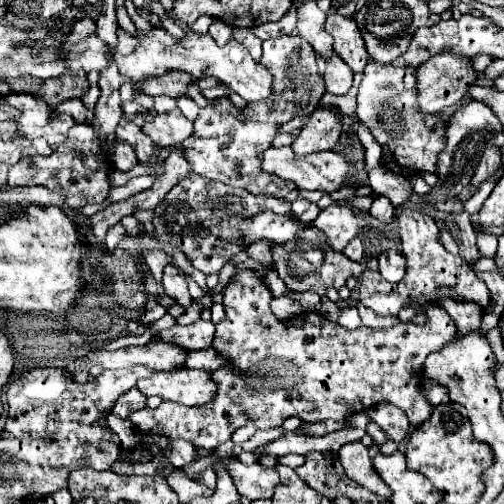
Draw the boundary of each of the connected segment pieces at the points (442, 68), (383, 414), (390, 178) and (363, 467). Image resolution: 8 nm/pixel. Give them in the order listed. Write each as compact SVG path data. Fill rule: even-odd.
M438 53L430 61L426 61L422 67L416 69L416 91L418 91L418 109L422 113L438 113L444 107L450 107L458 103L470 85L476 81L476 73L470 67L466 57L460 55L450 55L450 53Z
M378 403L370 409L370 417L374 423L378 423L388 439L400 443L408 437L410 433L410 423L408 423L408 417L406 413L400 409L400 407L394 407L392 403Z
M378 167L370 173L370 187L378 195L388 197L392 201L392 205L402 205L412 195L412 185L406 179L402 179L402 175L394 175L392 171L382 169L382 167Z
M354 441L354 443L348 443L344 445L338 455L340 455L340 463L346 471L346 475L350 479L354 479L356 483L360 483L362 487L366 487L368 491L374 491L378 493L380 497L388 499L390 495L390 489L382 483L382 479L378 477L378 473L374 471L372 467L372 461L370 461L370 449L362 443L362 441Z

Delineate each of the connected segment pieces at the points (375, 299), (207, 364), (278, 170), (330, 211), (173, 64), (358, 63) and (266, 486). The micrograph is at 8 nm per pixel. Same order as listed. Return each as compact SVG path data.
M406 207L398 211L398 219L400 219L400 243L406 257L406 275L400 283L388 283L378 271L366 269L360 275L360 287L358 287L358 299L364 303L364 307L372 309L376 315L396 317L404 305L412 305L416 301L438 303L440 297L436 295L436 291L442 287L450 287L458 301L476 303L482 311L486 311L492 303L488 287L478 279L478 275L460 255L452 255L444 249L444 245L440 243L440 229L436 227L436 221L422 211Z
M214 349L190 351L190 355L186 355L186 367L190 367L190 369L214 371L214 369L220 369L226 365L228 365L228 361L222 359L222 355L218 355Z
M280 147L280 149L266 149L262 153L262 169L266 173L272 173L272 175L278 175L280 179L284 181L290 181L294 183L296 187L300 189L324 189L326 193L332 193L336 191L340 185L352 185L352 181L348 179L348 163L346 159L336 153L336 151L324 151L324 153L314 153L314 155L306 155L306 157L296 157L292 153L290 147Z
M330 205L320 211L320 215L312 221L314 227L326 233L328 243L334 251L342 251L350 239L358 235L358 221L354 213L346 207Z
M154 27L148 35L138 33L138 37L132 37L126 31L118 29L118 47L114 53L114 61L120 73L130 77L132 81L166 75L166 71L184 71L194 77L216 77L248 103L266 101L272 95L272 73L256 63L246 47L242 47L236 39L230 39L224 47L218 47L208 33L186 33L182 39L178 39L166 29Z
M332 13L326 17L324 29L334 37L334 51L350 65L350 69L354 73L362 71L368 63L368 51L356 21L340 13Z
M222 457L222 459L218 459L218 463L214 467L216 469L226 467L230 471L230 477L232 477L238 493L242 497L246 497L248 501L272 499L274 489L278 485L276 469L264 469L258 463L248 467L248 465L242 465L236 457Z

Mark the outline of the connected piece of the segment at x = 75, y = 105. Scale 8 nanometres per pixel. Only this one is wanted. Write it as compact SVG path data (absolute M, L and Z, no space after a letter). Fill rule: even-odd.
M76 97L64 101L62 105L58 105L58 107L54 109L54 113L56 113L56 115L68 113L68 115L72 115L72 119L74 119L76 123L90 123L90 121L92 121L92 111L86 109L86 105L84 105L80 99L76 99Z

